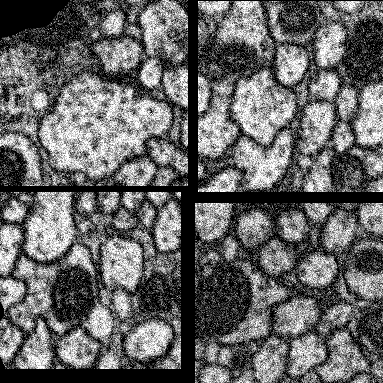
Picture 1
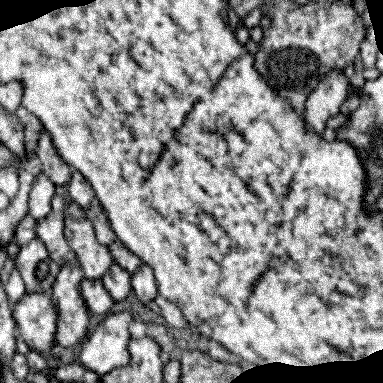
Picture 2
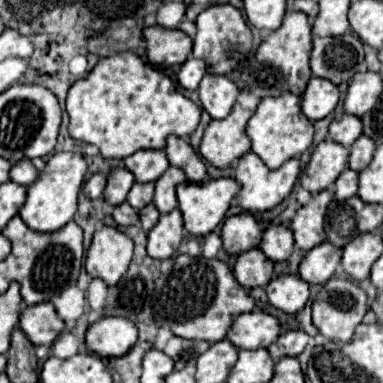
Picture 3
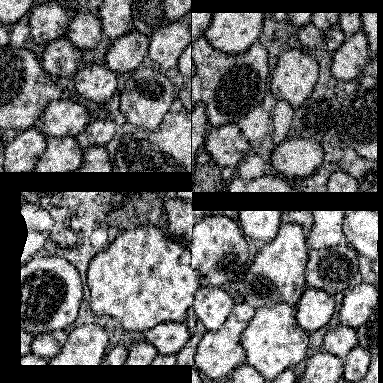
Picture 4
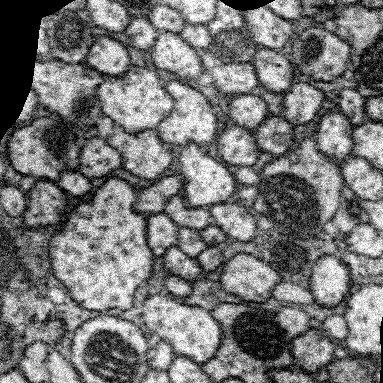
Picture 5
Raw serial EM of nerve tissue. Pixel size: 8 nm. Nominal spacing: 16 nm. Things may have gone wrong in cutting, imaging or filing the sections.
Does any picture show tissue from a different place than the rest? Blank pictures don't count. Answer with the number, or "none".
2

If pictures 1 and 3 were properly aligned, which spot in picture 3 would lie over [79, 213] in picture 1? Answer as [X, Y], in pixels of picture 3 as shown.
[84, 194]

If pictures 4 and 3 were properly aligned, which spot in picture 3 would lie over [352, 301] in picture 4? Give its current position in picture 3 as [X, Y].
[357, 90]

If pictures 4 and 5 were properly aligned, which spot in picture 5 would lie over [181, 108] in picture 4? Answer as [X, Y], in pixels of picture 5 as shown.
[332, 20]

